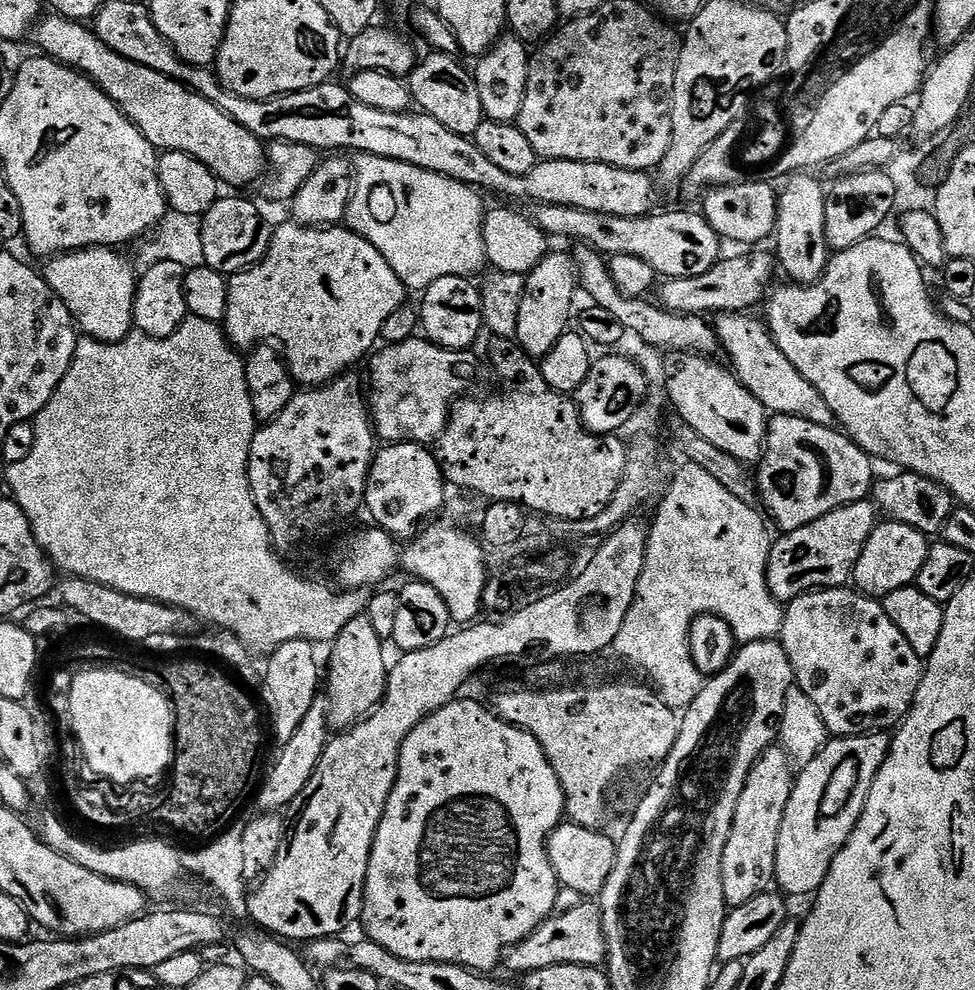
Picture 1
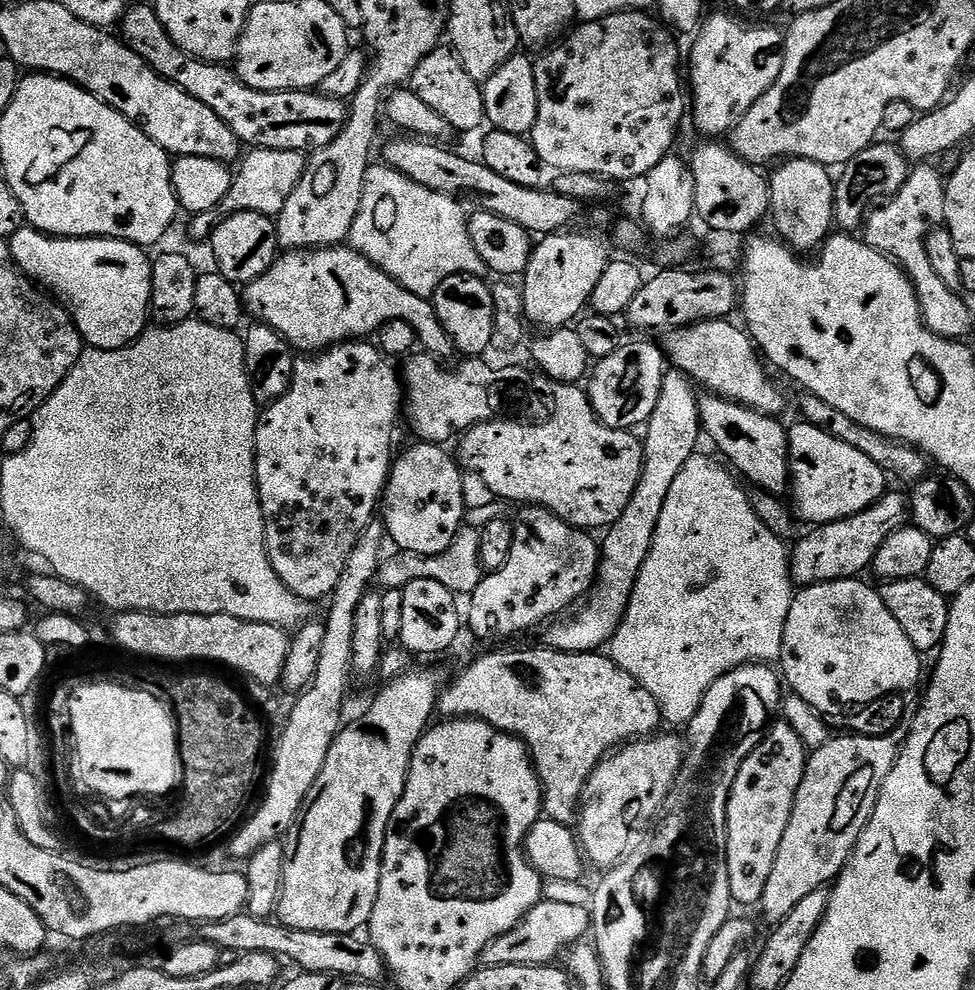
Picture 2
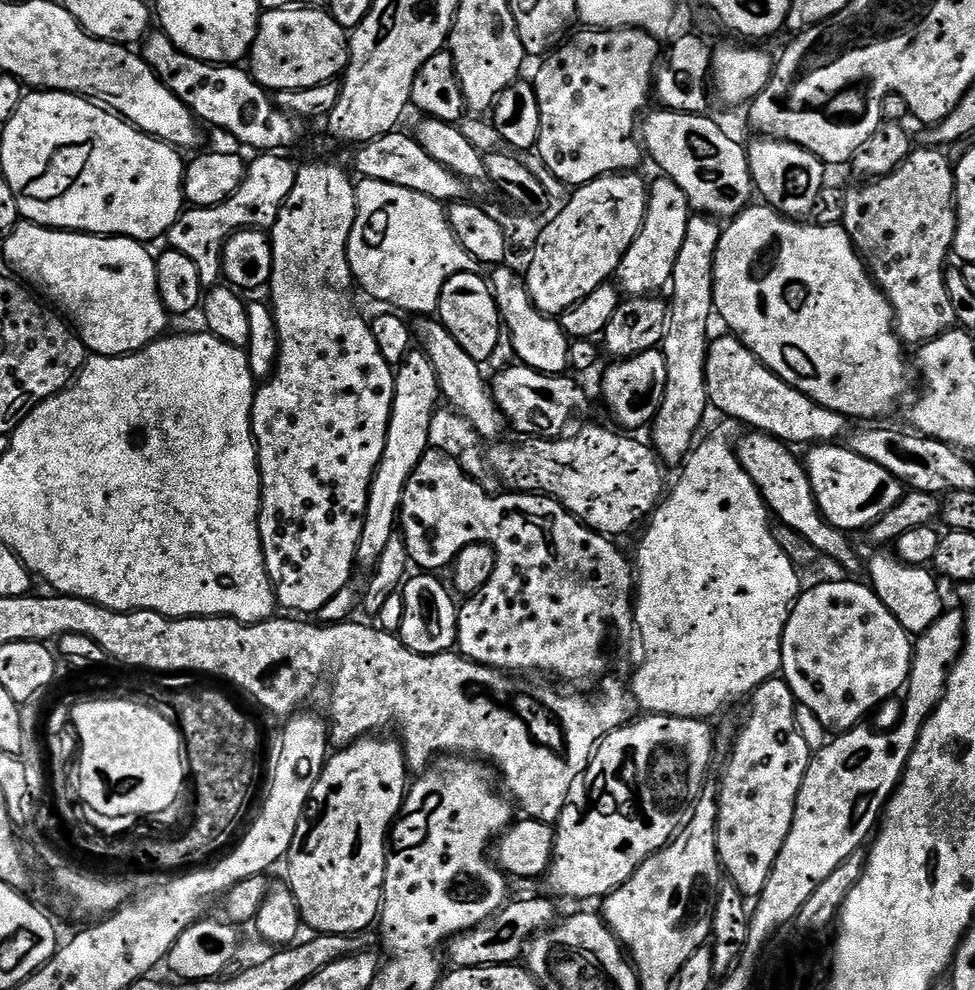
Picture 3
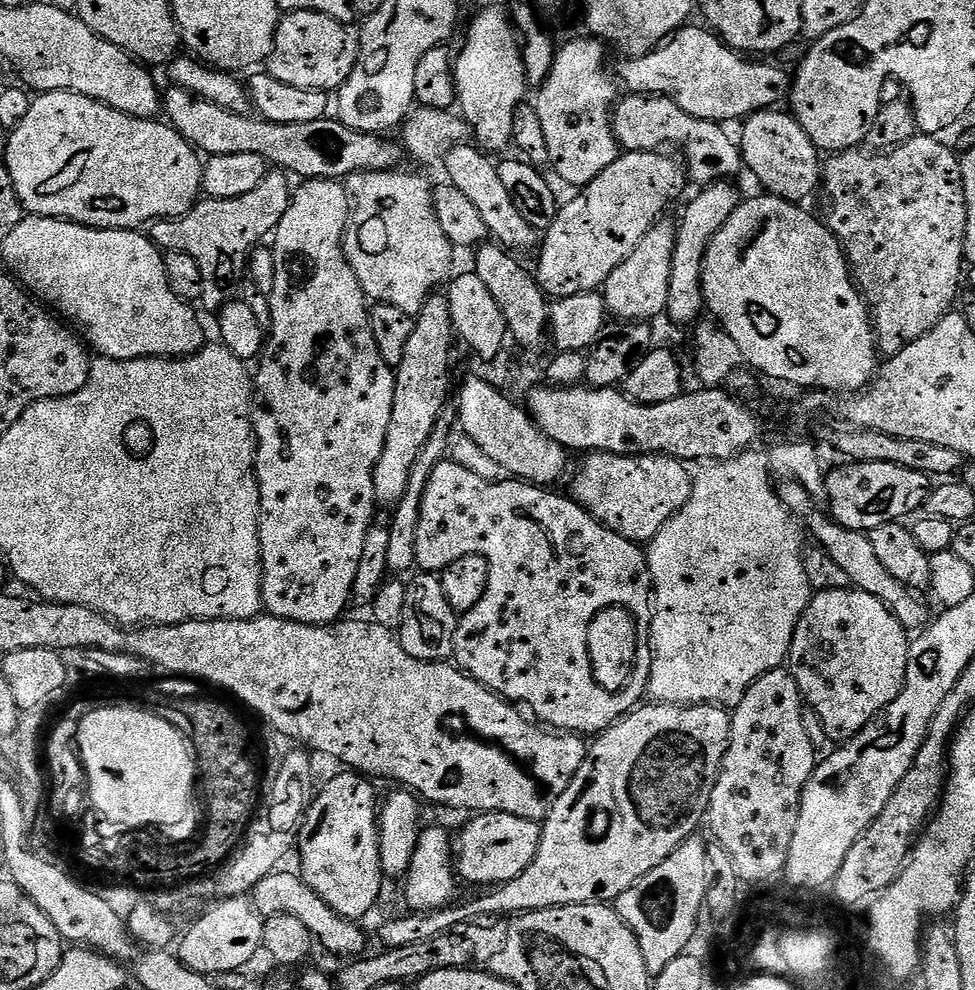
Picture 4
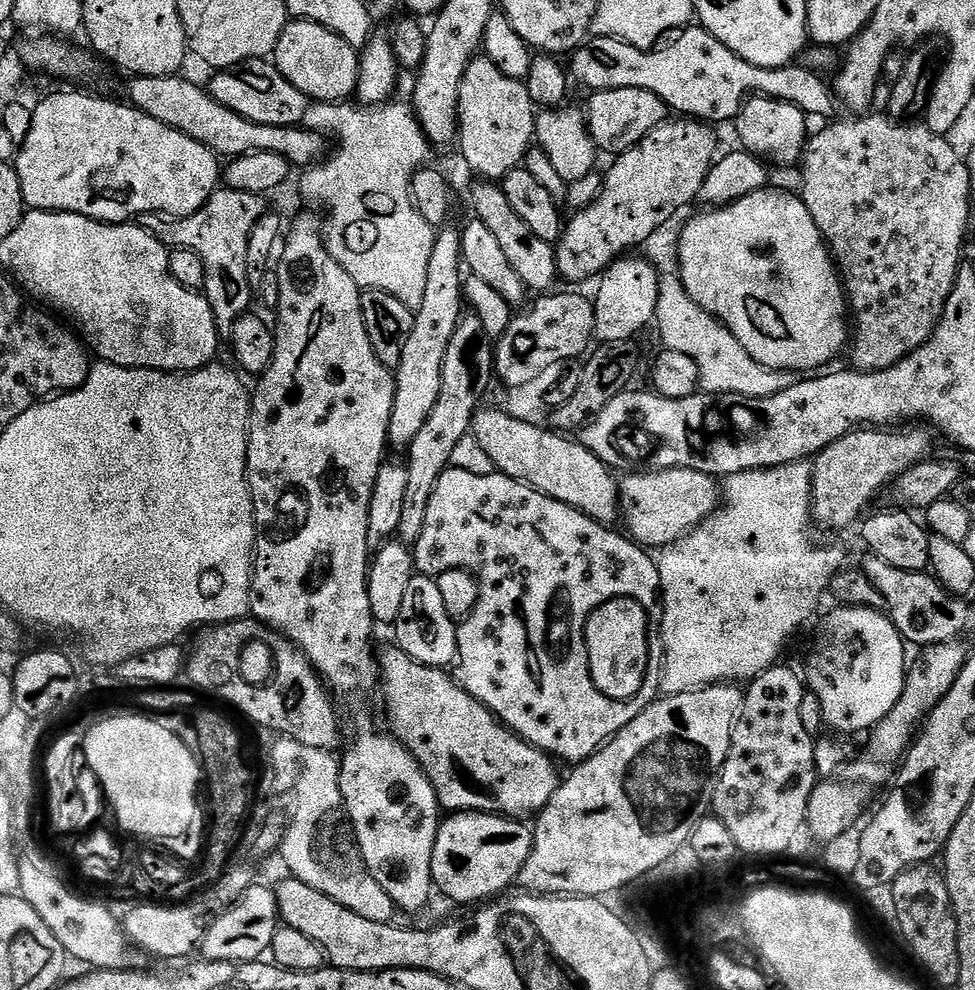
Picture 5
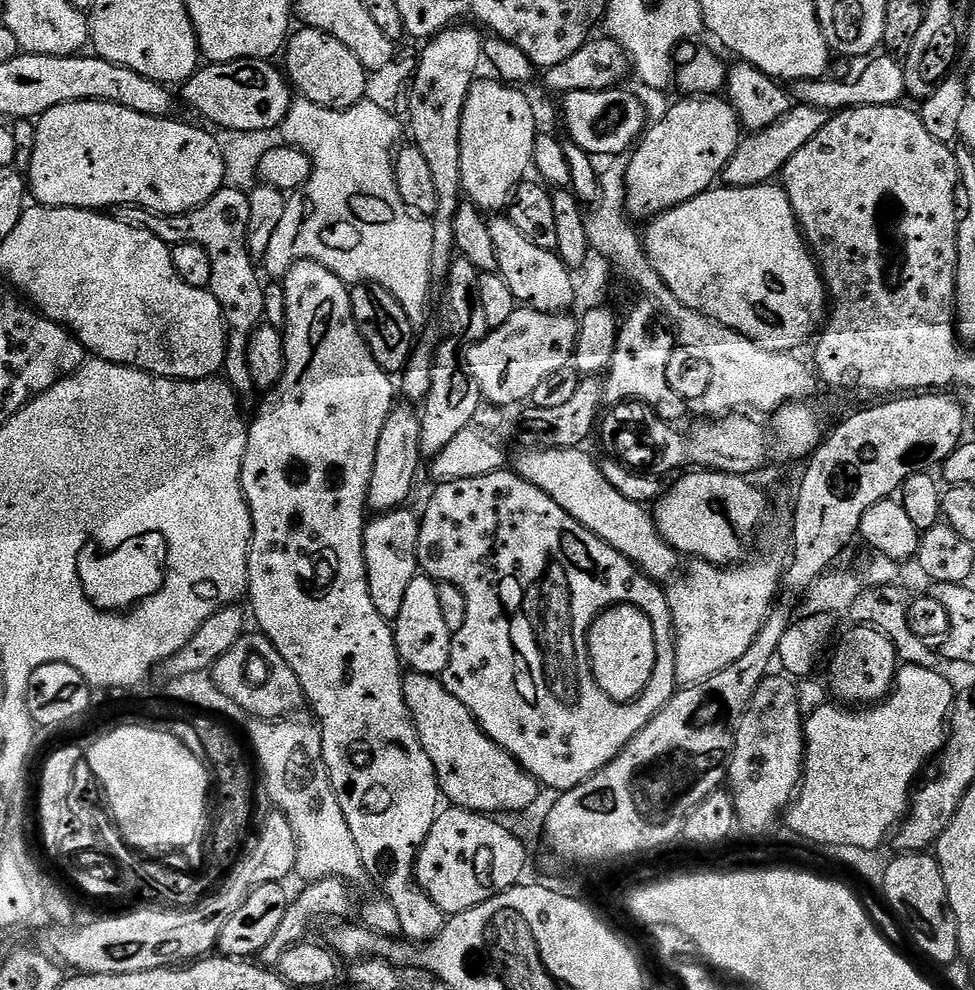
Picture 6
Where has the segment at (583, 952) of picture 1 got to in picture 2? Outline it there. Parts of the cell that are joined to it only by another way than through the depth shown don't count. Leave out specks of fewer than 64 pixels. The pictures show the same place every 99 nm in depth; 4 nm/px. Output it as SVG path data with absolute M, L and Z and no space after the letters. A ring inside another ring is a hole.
M541 899L509 932L494 938L494 942L486 946L482 960L490 968L531 964L548 966L555 961L552 959L559 952L567 953L573 946L581 943L589 935L591 927L592 914L585 905Z

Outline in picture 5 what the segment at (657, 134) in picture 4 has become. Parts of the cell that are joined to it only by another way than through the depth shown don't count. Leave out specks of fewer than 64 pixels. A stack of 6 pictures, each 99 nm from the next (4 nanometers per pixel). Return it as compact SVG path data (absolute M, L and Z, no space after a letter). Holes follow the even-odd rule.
M641 88L592 92L590 98L592 101L589 102L588 108L586 107L588 134L601 153L627 152L642 138L646 138L650 130L654 130L670 116L670 109L662 98Z

